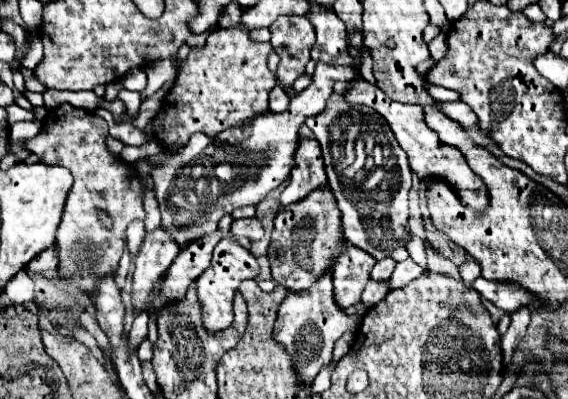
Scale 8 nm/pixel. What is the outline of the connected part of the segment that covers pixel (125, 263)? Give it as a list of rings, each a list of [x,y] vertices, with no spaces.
[[[124,244],[124,256],[122,256],[122,260],[120,260],[118,274],[116,274],[116,280],[118,280],[118,286],[120,286],[120,288],[124,288],[124,278],[126,278],[126,274],[128,274],[130,260],[132,260],[132,256],[130,256],[130,250],[128,250],[128,246]]]

